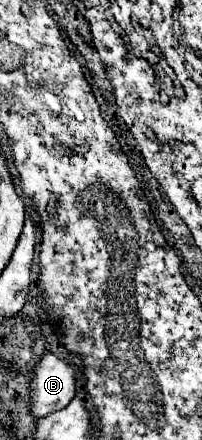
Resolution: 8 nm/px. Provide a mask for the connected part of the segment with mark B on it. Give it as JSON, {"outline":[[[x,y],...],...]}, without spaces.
{"outline":[[[47,352],[33,368],[29,410],[39,420],[65,408],[75,396],[75,372],[55,354]]]}

